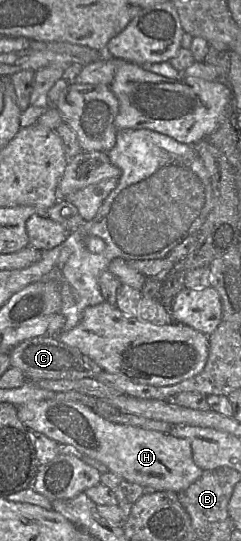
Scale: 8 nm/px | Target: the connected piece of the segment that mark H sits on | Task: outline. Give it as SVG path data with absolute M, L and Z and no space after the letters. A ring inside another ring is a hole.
M64 400L30 401L17 407L17 416L27 429L40 432L58 444L74 446L82 454L106 465L109 471L141 485L147 492L173 491L179 494L203 474L193 460L190 440L112 423L83 404Z

